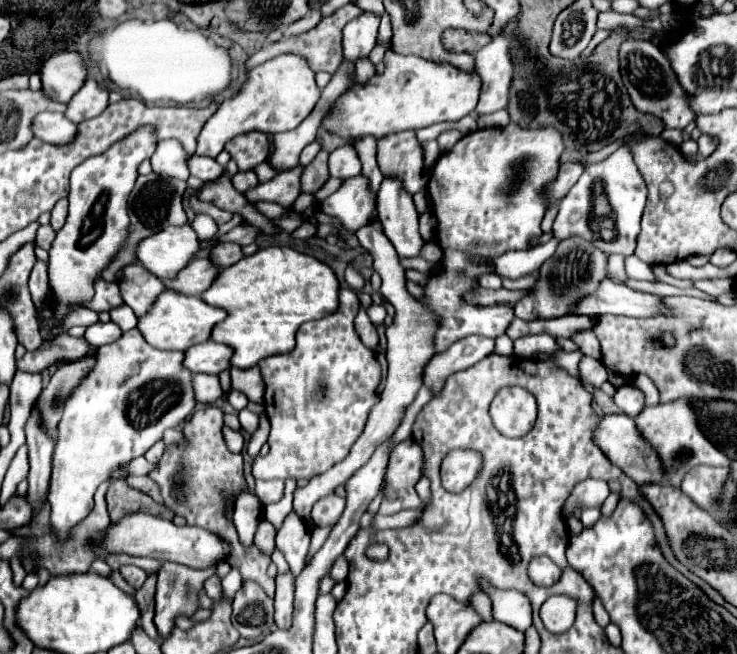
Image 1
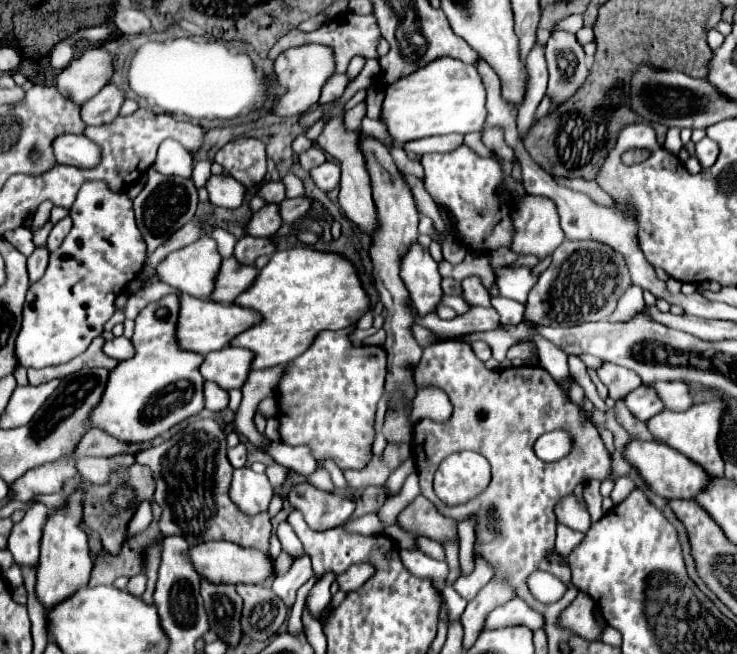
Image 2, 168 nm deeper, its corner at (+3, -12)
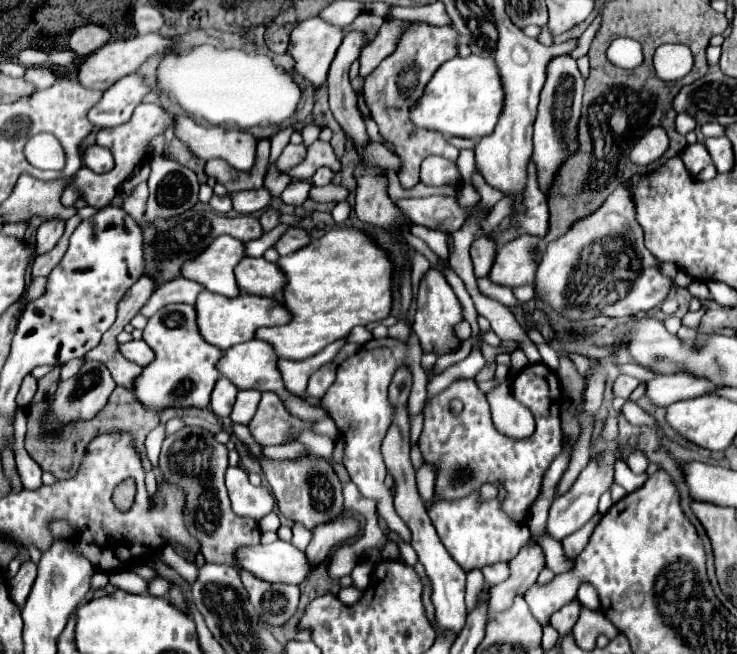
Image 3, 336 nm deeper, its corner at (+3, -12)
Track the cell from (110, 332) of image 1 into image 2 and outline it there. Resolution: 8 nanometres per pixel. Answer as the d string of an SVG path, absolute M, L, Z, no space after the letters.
M125 336L121 338L113 338L113 340L107 340L105 346L103 346L103 352L111 358L117 358L117 360L129 360L135 356L135 348L133 348L133 342Z

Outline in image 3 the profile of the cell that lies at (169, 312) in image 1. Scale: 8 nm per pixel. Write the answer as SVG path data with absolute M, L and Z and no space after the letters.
M203 290L197 296L195 310L197 310L197 324L199 324L199 332L203 340L217 346L219 350L227 350L231 346L251 340L255 336L255 330L261 326L287 324L291 318L287 308L279 304L275 298L261 298L261 296L251 296L251 294L227 298L227 296L207 292L207 290Z

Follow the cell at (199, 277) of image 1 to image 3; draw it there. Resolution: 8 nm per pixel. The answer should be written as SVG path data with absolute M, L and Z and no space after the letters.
M245 256L235 266L235 278L241 292L255 296L275 296L285 284L285 278L277 264L267 262L265 258Z

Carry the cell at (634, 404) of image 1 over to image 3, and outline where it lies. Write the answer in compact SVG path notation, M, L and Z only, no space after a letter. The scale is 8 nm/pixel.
M673 374L673 376L659 376L659 378L649 380L645 384L645 396L655 406L667 408L677 400L697 398L713 388L721 388L721 386L715 386L709 380L697 378L691 374Z

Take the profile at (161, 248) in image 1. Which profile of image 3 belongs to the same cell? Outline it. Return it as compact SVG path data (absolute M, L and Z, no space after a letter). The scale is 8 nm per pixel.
M219 236L201 252L201 256L195 256L195 260L187 260L187 264L183 264L181 276L195 280L213 294L233 298L239 296L233 268L243 256L243 242L231 236Z

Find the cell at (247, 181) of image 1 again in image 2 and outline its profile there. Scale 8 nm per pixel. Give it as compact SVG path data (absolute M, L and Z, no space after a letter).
M267 182L261 186L259 190L259 196L263 196L267 202L283 202L285 200L285 184L281 182Z

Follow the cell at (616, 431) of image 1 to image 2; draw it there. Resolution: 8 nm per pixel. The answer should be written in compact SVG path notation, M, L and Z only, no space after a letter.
M631 440L625 448L625 458L639 468L641 476L645 478L645 482L651 486L653 492L657 492L659 496L667 498L667 500L675 500L675 498L695 498L711 480L711 476L707 474L705 468L701 468L697 462L693 462L691 458L687 460L685 454L673 450L667 444L659 444L659 442L641 442L641 440Z

